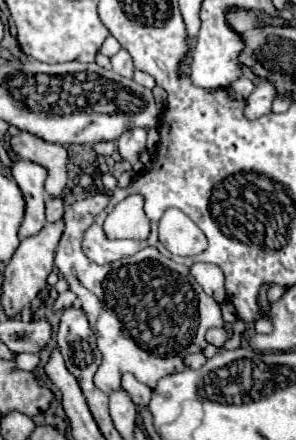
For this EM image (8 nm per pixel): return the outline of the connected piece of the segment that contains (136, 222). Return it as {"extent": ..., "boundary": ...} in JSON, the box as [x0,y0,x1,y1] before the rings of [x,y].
{"extent":[105,196,150,240],"boundary":[[[127,196],[119,202],[105,220],[105,234],[109,238],[135,238],[147,240],[150,234],[150,222],[143,210],[142,196]]]}

